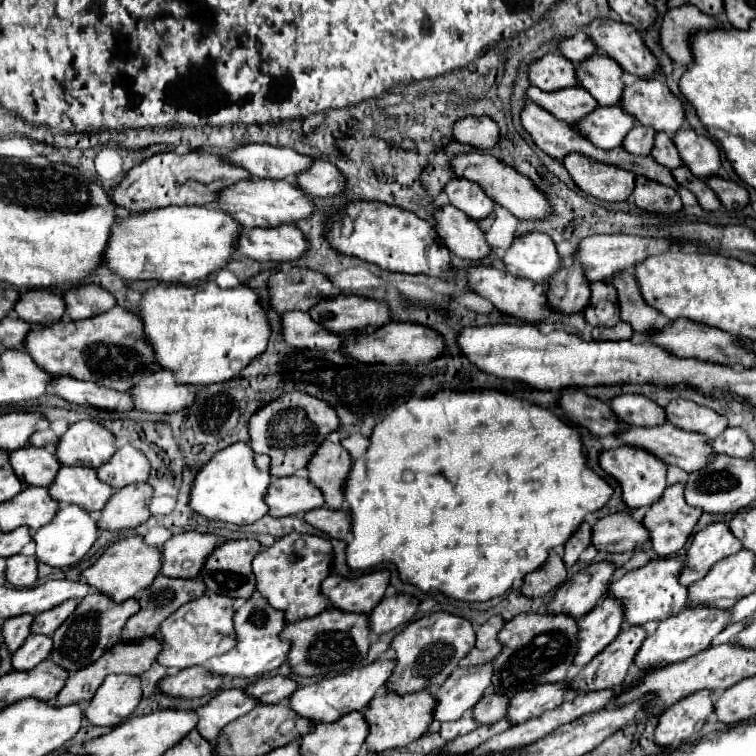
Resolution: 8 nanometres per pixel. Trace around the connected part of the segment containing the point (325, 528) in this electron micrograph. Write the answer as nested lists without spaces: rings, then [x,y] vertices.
[[[316,508],[304,514],[304,520],[308,520],[308,524],[312,524],[314,528],[330,534],[332,538],[340,538],[340,540],[348,540],[350,538],[350,530],[352,530],[352,514],[348,512],[348,508],[344,510],[332,510],[332,508]]]

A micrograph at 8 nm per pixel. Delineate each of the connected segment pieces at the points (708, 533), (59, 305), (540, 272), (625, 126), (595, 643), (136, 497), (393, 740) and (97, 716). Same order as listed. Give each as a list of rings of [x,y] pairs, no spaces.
[[[712,522],[704,530],[696,532],[692,546],[688,550],[688,560],[680,576],[680,584],[690,586],[702,580],[710,568],[742,550],[742,542],[730,532],[728,522]]]
[[[32,288],[20,294],[14,312],[28,324],[50,324],[64,318],[64,300],[48,288]]]
[[[540,232],[516,236],[502,262],[512,276],[528,278],[534,282],[548,280],[548,276],[560,268],[560,256],[552,238]]]
[[[598,106],[588,116],[576,120],[570,126],[576,128],[576,132],[582,138],[590,140],[596,148],[612,150],[622,144],[624,134],[634,126],[634,120],[626,112],[622,112],[620,106]]]
[[[614,596],[604,598],[580,620],[580,652],[574,664],[586,666],[596,654],[600,654],[620,632],[624,622],[624,604]]]
[[[148,482],[130,484],[112,494],[98,518],[100,530],[128,530],[148,522],[154,488]]]
[[[424,690],[424,692],[412,692],[412,694],[396,694],[396,692],[380,692],[372,698],[372,704],[368,704],[364,718],[370,726],[370,734],[366,738],[368,750],[372,752],[384,752],[384,750],[396,750],[404,748],[412,742],[416,742],[432,724],[436,708],[436,698]]]
[[[112,674],[84,708],[84,716],[96,726],[118,726],[130,718],[142,700],[142,680],[132,674]]]

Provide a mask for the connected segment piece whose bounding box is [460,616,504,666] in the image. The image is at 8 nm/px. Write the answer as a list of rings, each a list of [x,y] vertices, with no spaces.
[[[492,616],[486,624],[482,624],[476,632],[474,648],[460,662],[460,666],[476,666],[476,664],[484,664],[488,660],[494,660],[498,656],[498,652],[502,650],[502,644],[498,640],[498,632],[502,630],[502,626],[504,626],[502,616]]]

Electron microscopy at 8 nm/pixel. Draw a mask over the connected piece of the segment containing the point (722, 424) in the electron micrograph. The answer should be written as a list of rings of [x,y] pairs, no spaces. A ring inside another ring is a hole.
[[[682,398],[672,400],[664,410],[670,424],[690,430],[690,432],[702,432],[710,440],[720,436],[728,426],[728,420],[724,416],[692,400],[682,400]]]

